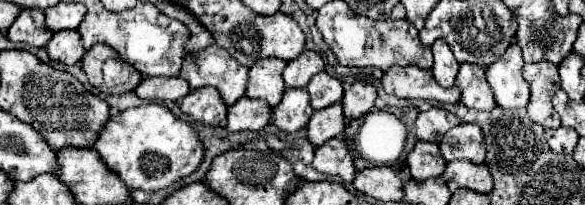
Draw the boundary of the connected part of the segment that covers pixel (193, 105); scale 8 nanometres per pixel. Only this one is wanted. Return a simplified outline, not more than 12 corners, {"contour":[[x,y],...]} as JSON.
{"contour":[[201,87],[183,97],[181,111],[203,125],[225,121],[215,87]]}

